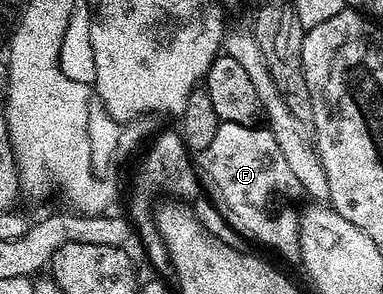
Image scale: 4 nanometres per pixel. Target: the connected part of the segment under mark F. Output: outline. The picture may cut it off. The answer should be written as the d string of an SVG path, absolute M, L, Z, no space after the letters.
M221 122L220 127L215 133L214 140L211 141L205 149L197 153L194 158L194 174L200 177L200 182L204 185L203 193L214 204L214 208L218 208L218 212L223 216L229 224L238 231L245 239L257 238L264 246L269 246L272 250L277 250L284 258L293 258L293 260L300 257L300 215L301 211L296 210L296 197L301 197L302 191L296 185L296 177L294 172L290 172L289 166L286 164L286 159L282 156L282 152L278 148L278 140L274 140L274 136L266 128L261 128L259 125L253 124L250 126L243 126L242 124L234 124L233 122Z

